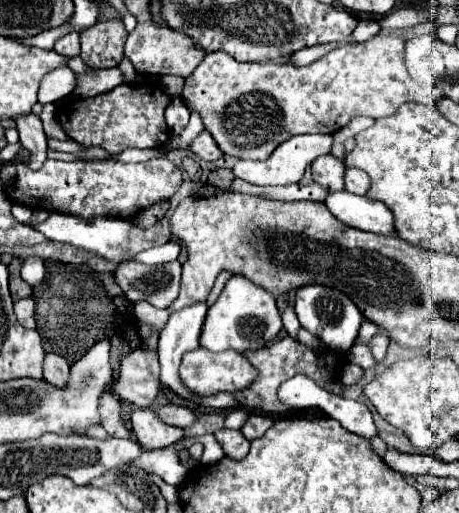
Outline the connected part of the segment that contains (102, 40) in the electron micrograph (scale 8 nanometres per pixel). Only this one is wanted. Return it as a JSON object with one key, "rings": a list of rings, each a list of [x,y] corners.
{"rings":[[[106,19],[80,31],[82,61],[96,69],[116,67],[124,57],[128,31],[120,19]]]}

